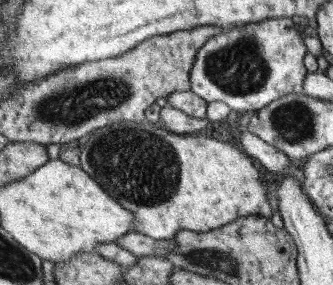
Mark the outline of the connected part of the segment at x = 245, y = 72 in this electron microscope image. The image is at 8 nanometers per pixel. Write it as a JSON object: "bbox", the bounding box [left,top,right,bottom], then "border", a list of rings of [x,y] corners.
{"bbox":[190,19,306,113],"border":[[[266,19],[250,25],[234,25],[228,27],[224,33],[212,37],[202,49],[198,51],[196,59],[192,61],[190,69],[190,91],[194,91],[200,99],[206,103],[220,101],[226,103],[230,109],[238,113],[256,113],[258,109],[264,109],[272,101],[286,97],[290,93],[304,93],[304,81],[306,81],[306,71],[302,65],[302,57],[306,55],[304,43],[300,41],[296,29],[296,23],[292,19]]]}

